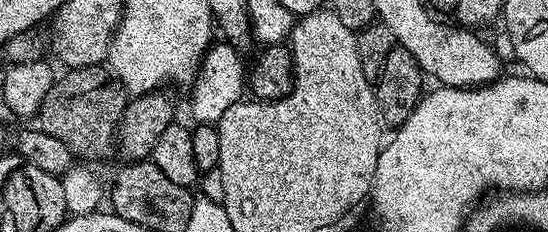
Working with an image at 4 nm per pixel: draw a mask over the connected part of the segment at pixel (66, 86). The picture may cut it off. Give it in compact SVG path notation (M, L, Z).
M107 65L83 66L68 70L53 81L46 100L42 100L38 126L50 136L62 140L77 159L92 164L95 158L104 158L114 150L120 121L126 104L130 101L124 85L116 79Z

